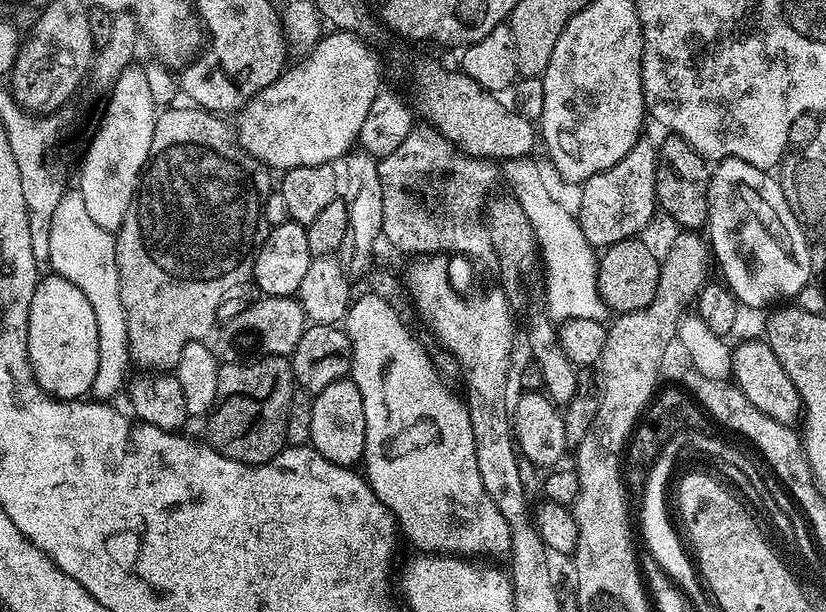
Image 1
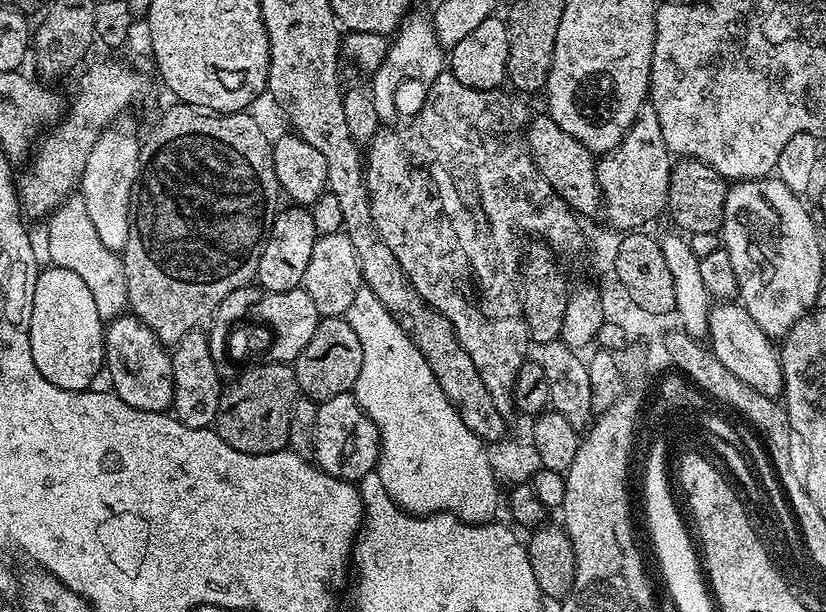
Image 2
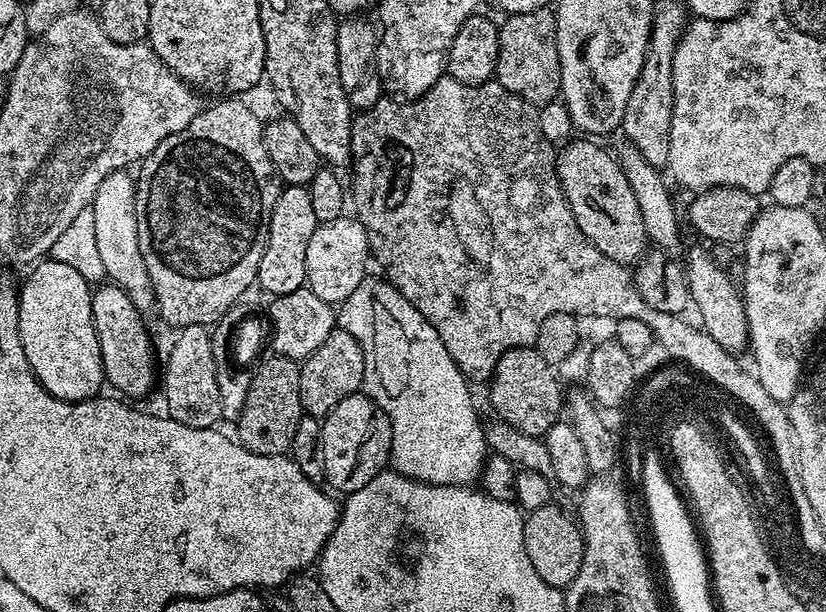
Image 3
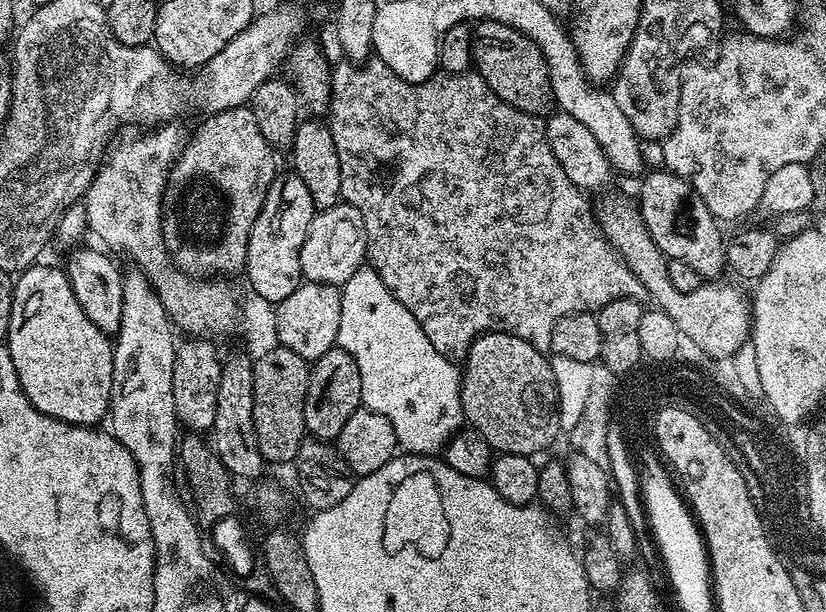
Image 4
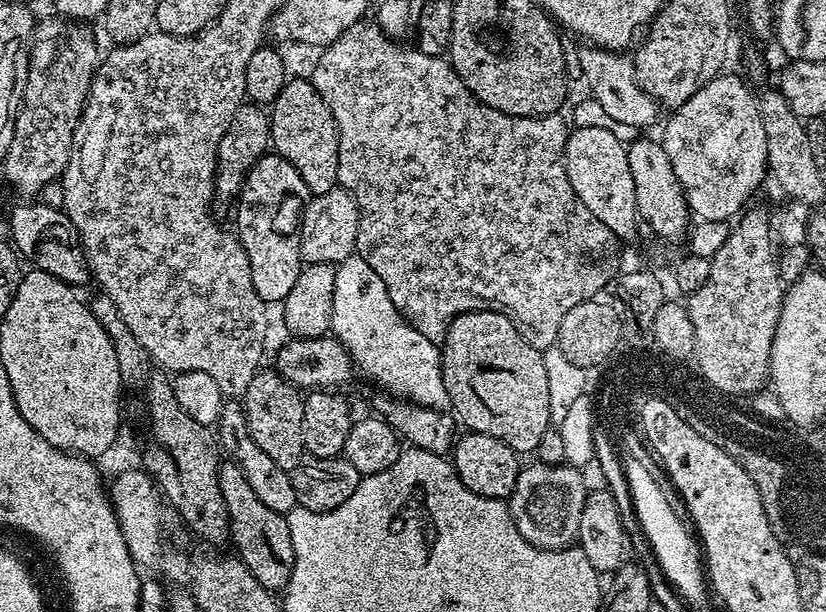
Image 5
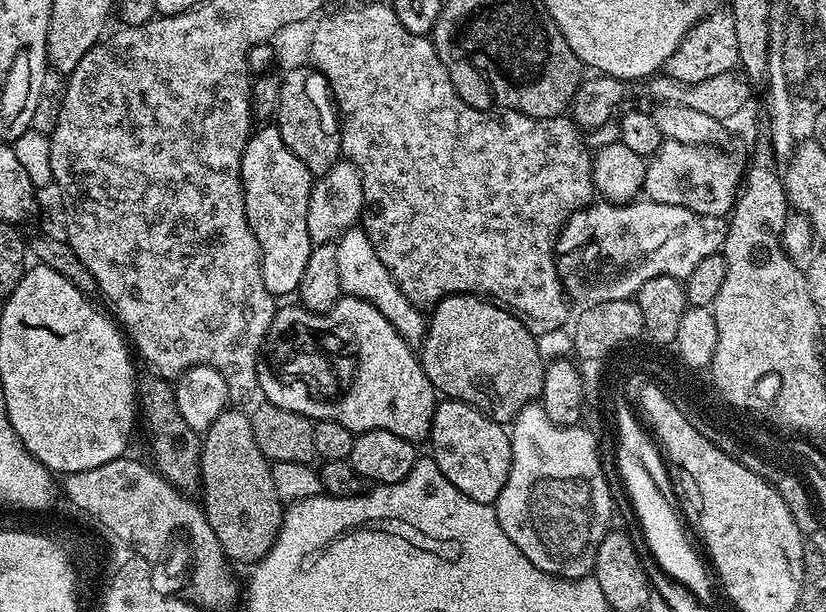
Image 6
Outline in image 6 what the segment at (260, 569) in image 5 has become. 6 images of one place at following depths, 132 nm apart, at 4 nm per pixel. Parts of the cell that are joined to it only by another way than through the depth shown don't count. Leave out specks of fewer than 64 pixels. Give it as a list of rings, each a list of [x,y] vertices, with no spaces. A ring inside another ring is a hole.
[[[232,406],[203,433],[200,445],[199,491],[204,491],[202,507],[224,555],[237,565],[255,565],[274,546],[284,520],[285,509],[274,490],[272,464],[258,450],[252,417]]]

